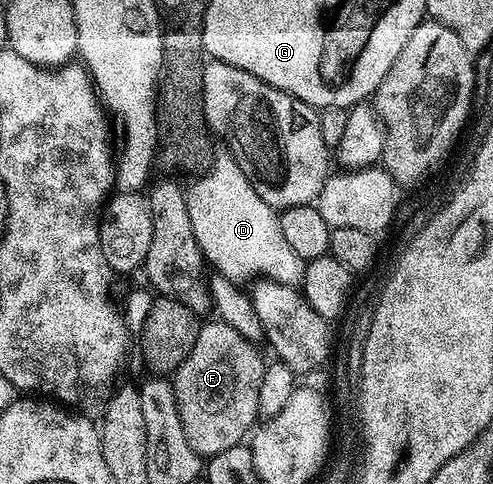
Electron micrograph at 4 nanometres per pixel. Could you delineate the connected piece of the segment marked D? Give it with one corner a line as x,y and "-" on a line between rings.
231,153
217,154
212,162
212,168
203,175
193,178
192,184
187,184
184,200
186,201
186,213
190,213
190,225
194,229
194,237
200,246
200,252
209,264
216,266
215,270
227,279
241,281
251,275
264,275
265,280
273,279
282,285
296,287
304,282
304,269
306,261
290,249
286,236
282,234
282,225
277,208
266,205
262,197
250,185
246,173
238,165
238,161

